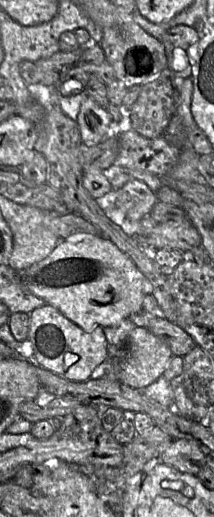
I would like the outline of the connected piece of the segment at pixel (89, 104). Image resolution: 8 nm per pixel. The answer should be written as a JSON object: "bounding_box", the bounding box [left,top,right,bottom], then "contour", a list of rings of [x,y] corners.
{"bounding_box":[76,97,113,146],"contour":[[[92,97],[82,102],[76,122],[82,143],[95,146],[109,139],[109,127],[113,119],[106,108],[101,107]]]}

